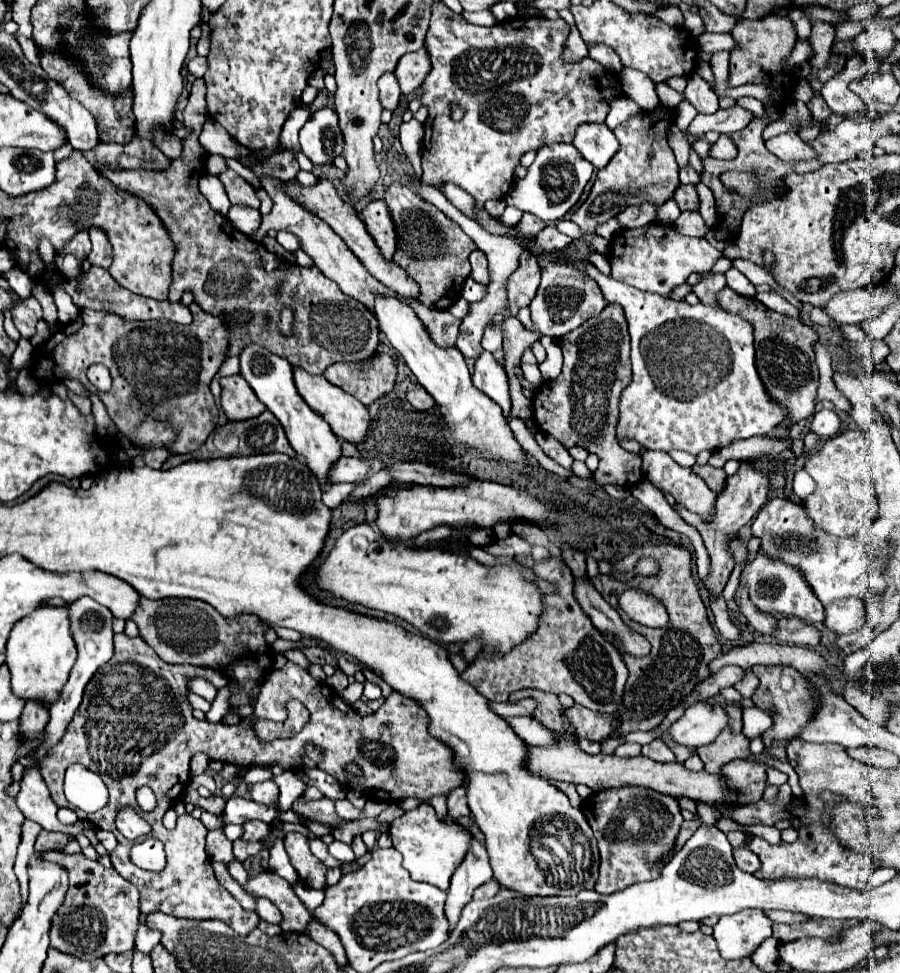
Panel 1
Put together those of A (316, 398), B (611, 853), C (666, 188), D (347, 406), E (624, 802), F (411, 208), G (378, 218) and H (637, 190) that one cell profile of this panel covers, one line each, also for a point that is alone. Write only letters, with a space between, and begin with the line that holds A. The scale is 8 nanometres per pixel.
A D
B E
C H
F
G

